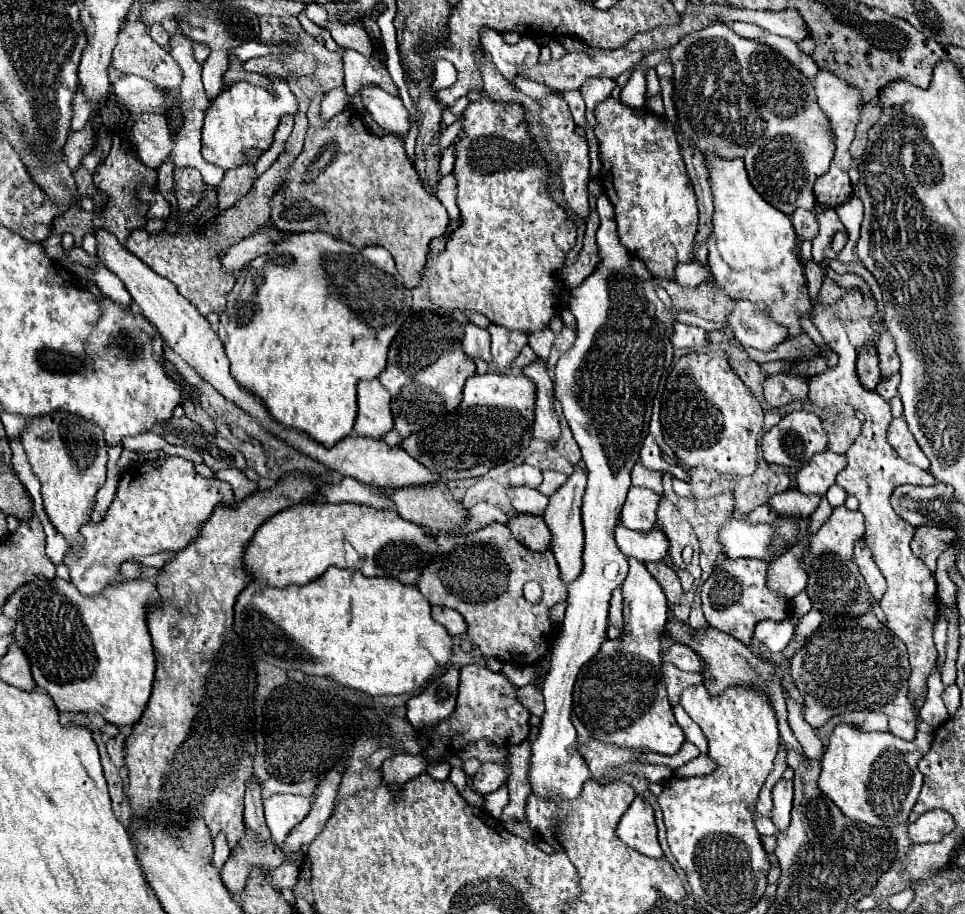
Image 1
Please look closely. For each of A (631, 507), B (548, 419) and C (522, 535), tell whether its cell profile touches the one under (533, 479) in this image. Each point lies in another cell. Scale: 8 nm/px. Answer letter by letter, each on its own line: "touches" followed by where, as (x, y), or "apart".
A: apart
B: apart
C: apart

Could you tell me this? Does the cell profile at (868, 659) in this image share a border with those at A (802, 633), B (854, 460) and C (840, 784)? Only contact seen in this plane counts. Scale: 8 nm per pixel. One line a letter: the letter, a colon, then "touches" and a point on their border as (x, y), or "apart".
A: touches (815, 630)
B: touches (908, 678)
C: touches (903, 738)

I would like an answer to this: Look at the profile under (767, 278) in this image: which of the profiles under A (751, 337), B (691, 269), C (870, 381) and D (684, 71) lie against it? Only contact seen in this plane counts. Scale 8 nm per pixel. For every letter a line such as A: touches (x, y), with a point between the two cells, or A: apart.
A: touches (768, 313)
B: touches (710, 270)
C: apart
D: touches (750, 180)

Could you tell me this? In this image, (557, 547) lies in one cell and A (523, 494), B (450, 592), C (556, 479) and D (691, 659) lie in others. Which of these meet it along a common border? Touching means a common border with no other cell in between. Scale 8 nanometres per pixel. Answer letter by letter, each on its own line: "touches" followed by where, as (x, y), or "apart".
A: touches (546, 506)
B: touches (558, 567)
C: touches (559, 488)
D: apart

